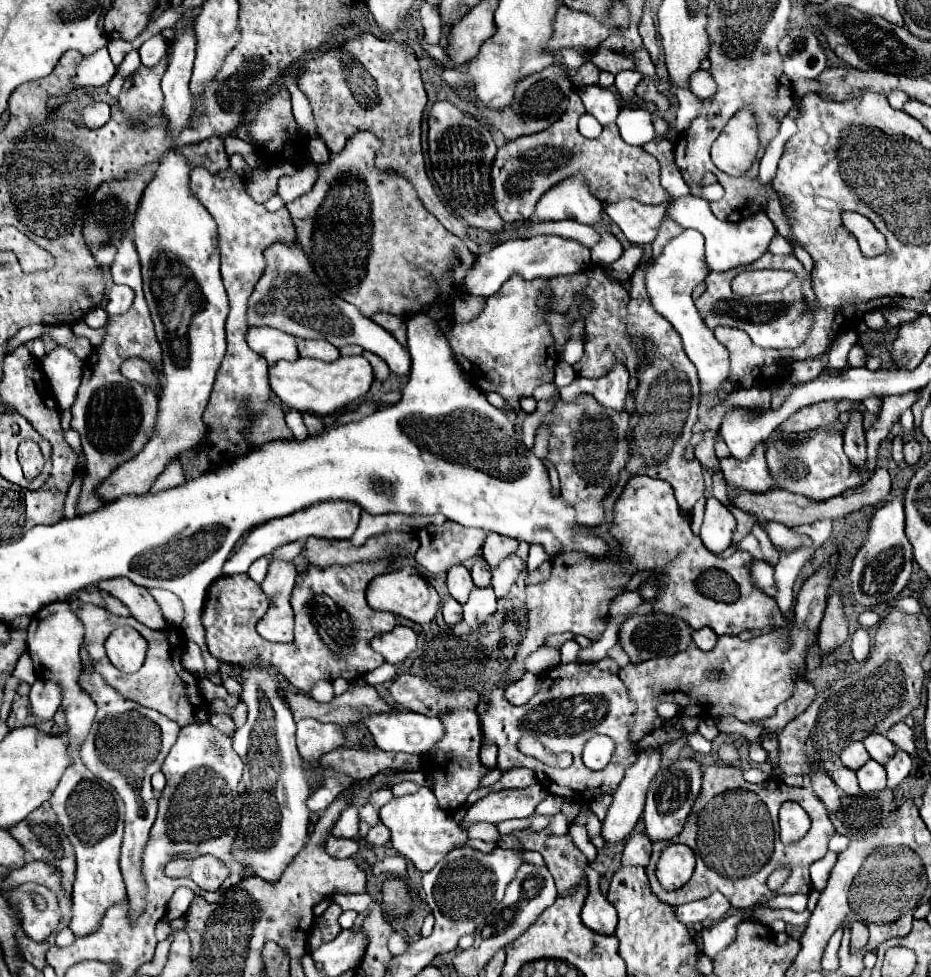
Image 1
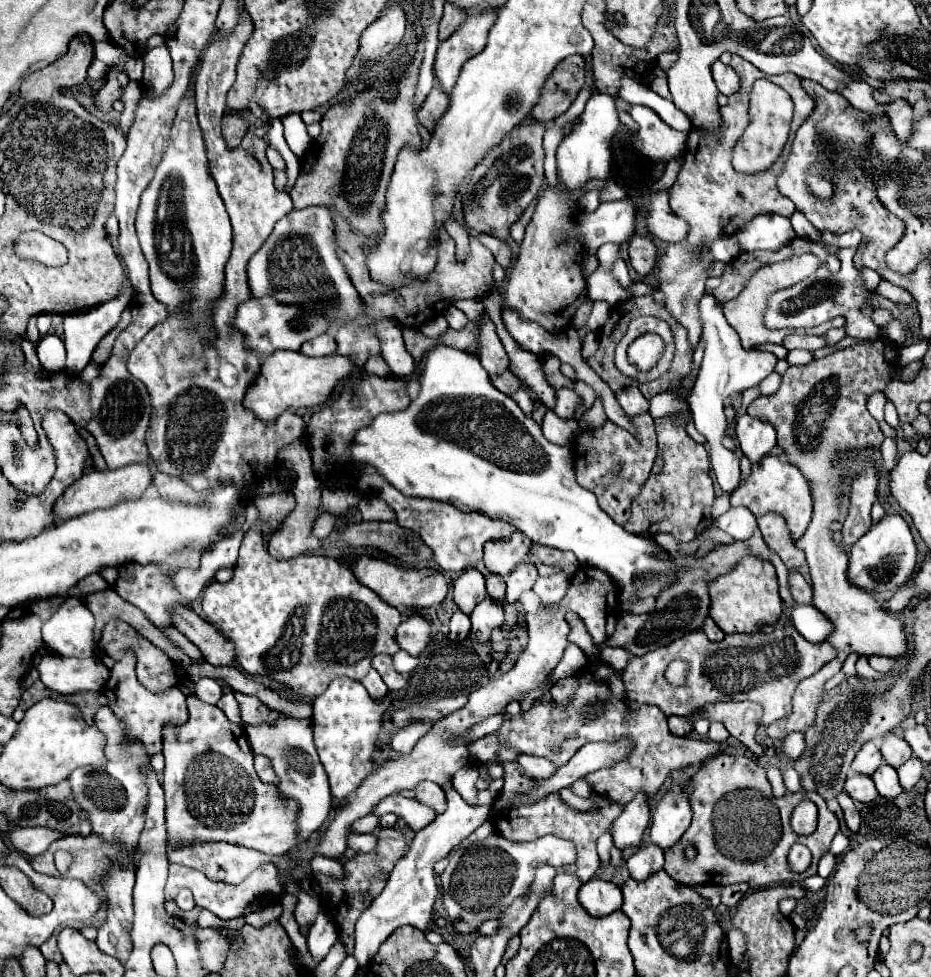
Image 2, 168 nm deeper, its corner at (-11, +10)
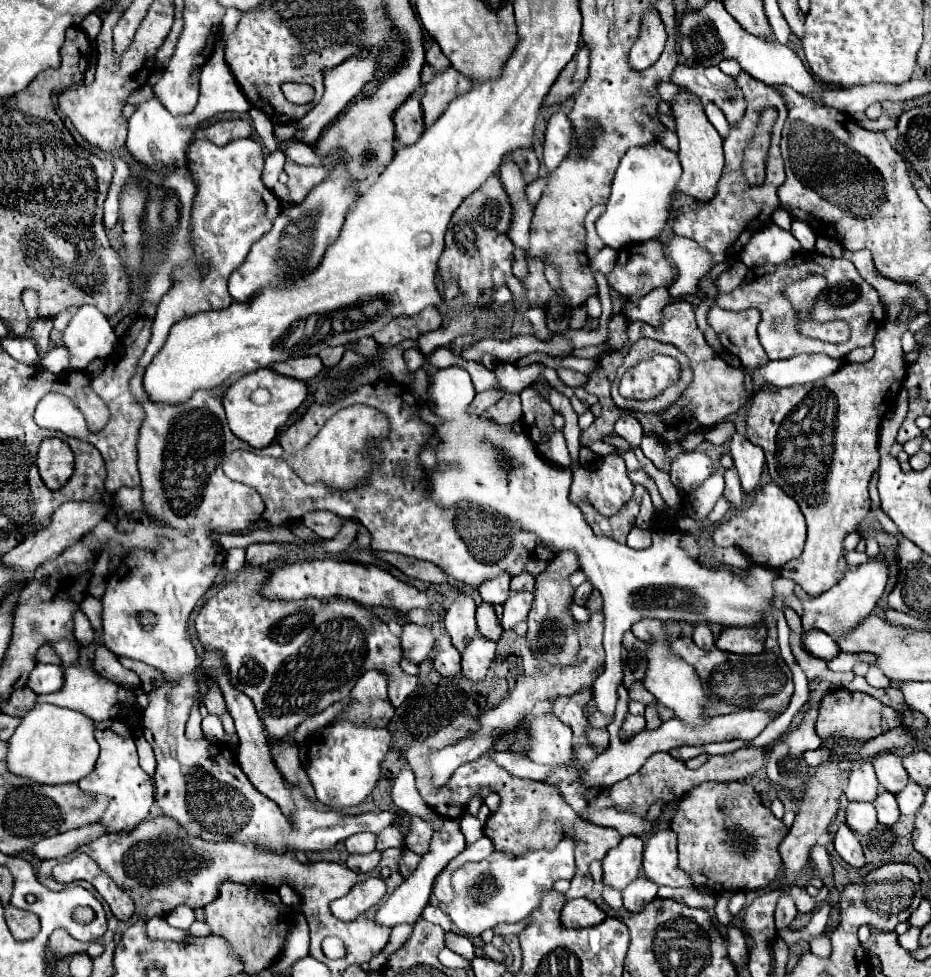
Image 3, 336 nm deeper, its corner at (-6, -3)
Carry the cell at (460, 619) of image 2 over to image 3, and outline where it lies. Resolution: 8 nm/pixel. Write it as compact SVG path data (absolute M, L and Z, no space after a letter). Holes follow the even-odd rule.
M454 646L450 650L440 650L434 658L434 668L442 678L456 678L460 674L460 654Z

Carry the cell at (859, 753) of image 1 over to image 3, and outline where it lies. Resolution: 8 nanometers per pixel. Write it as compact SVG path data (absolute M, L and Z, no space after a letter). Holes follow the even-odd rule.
M862 762L854 766L848 786L846 786L846 798L850 802L874 802L878 796L878 782L874 774L872 762Z

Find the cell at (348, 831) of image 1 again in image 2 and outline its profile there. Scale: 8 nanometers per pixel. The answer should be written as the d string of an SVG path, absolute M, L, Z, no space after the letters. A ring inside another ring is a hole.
M369 813L369 815L361 817L361 819L357 819L351 825L351 831L353 833L373 833L377 829L377 825L379 825L379 817L373 815L373 813Z

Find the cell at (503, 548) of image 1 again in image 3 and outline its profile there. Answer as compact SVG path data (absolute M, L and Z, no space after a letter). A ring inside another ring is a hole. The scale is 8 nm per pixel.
M502 574L498 578L492 578L492 580L486 580L480 588L480 598L490 604L490 606L496 606L496 604L504 604L508 600L508 594L510 594L510 576L508 574Z

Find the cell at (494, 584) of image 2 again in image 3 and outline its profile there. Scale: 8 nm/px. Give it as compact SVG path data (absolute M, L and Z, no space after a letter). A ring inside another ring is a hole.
M484 602L476 608L476 626L478 626L478 632L484 638L488 638L488 640L498 642L500 636L502 636L502 626L498 624L494 608L488 606L488 604L484 604Z

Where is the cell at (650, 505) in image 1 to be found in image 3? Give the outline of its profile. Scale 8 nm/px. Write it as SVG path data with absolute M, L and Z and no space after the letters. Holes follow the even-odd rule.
M764 626L726 628L716 638L716 646L724 652L760 654L760 652L764 652L764 640L766 640L766 628Z

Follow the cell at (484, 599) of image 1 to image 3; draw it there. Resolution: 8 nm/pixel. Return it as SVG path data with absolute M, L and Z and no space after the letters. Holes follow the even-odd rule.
M476 636L466 650L462 652L462 676L470 682L482 682L488 674L490 662L494 660L496 642L486 640L484 636Z

